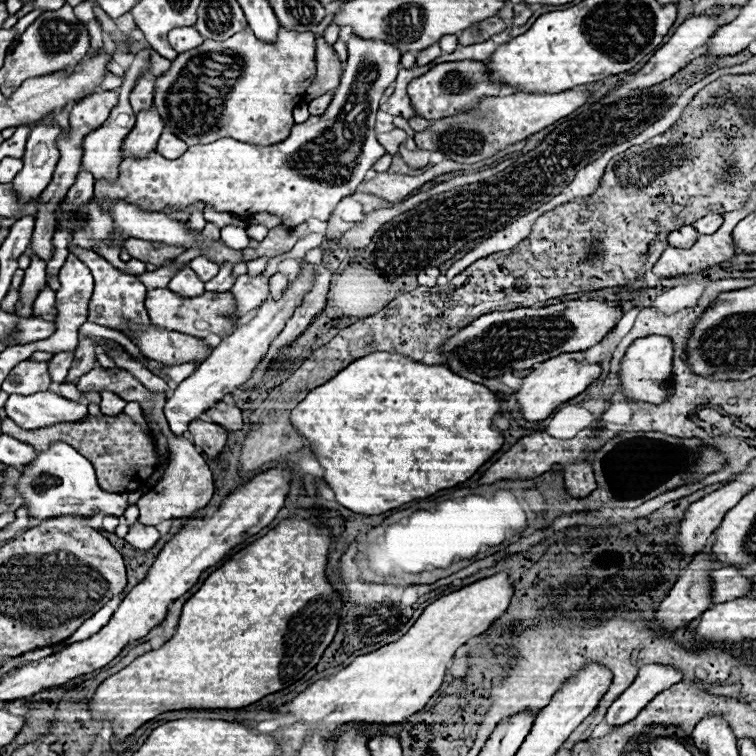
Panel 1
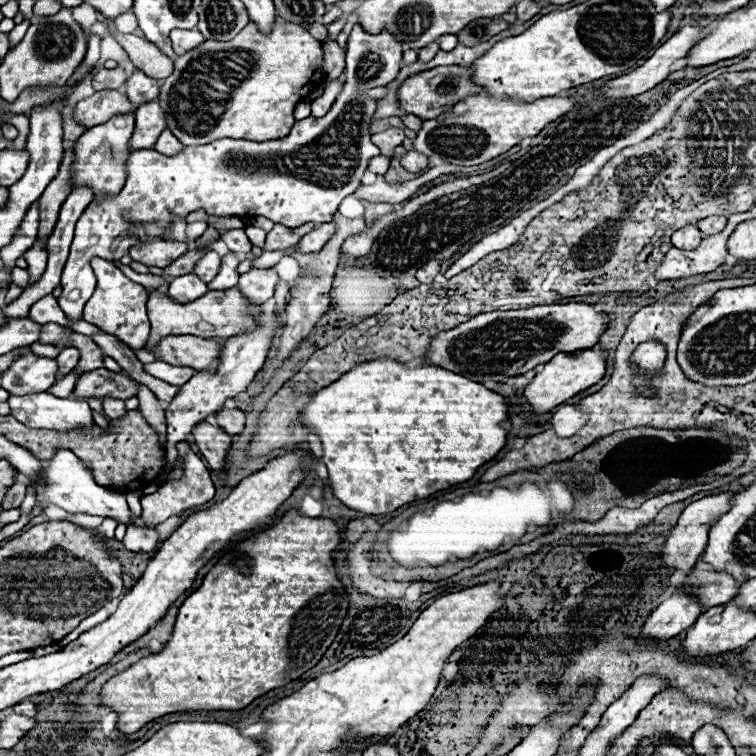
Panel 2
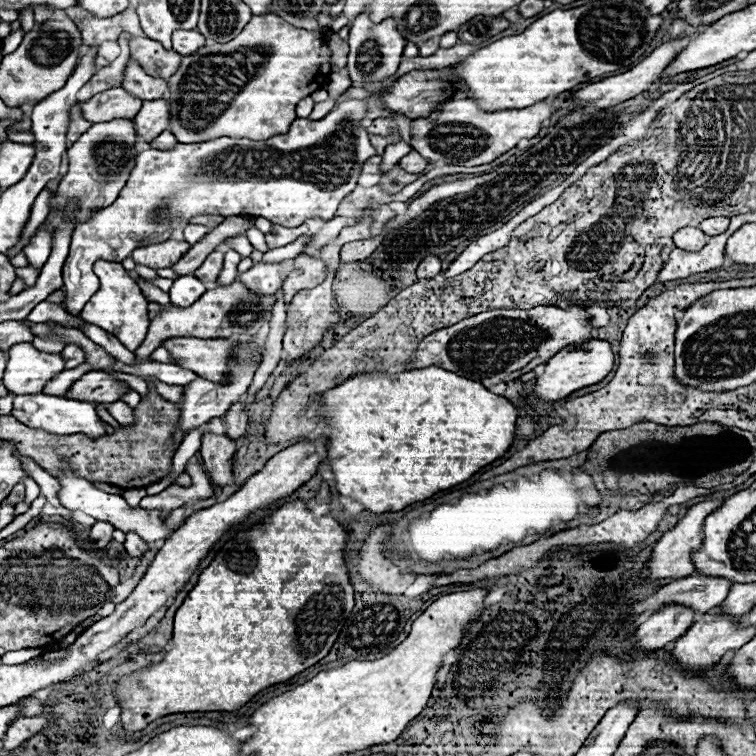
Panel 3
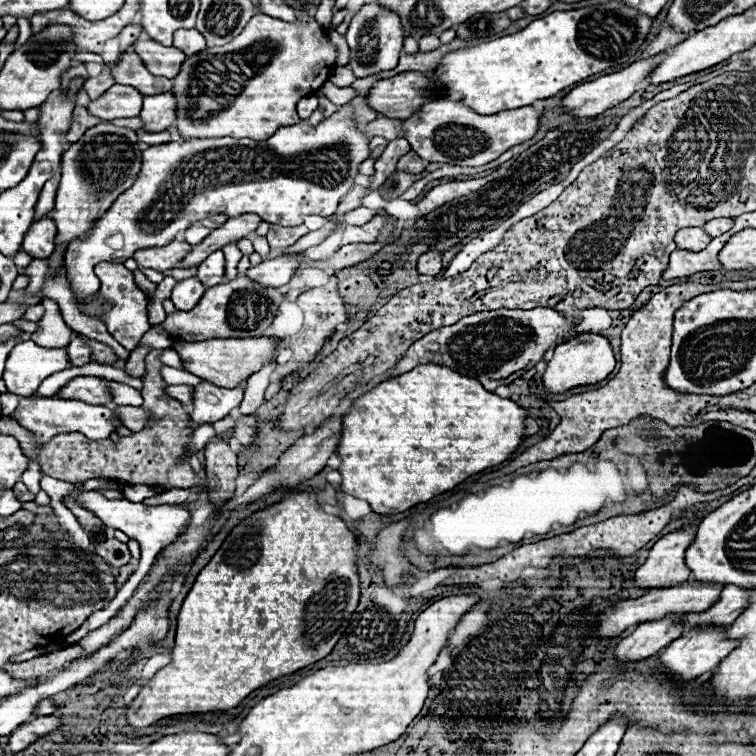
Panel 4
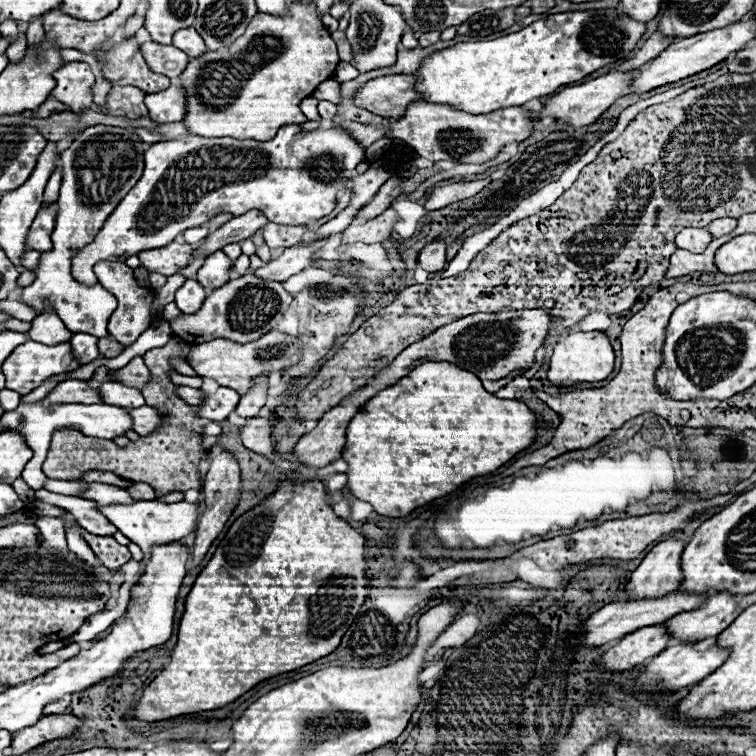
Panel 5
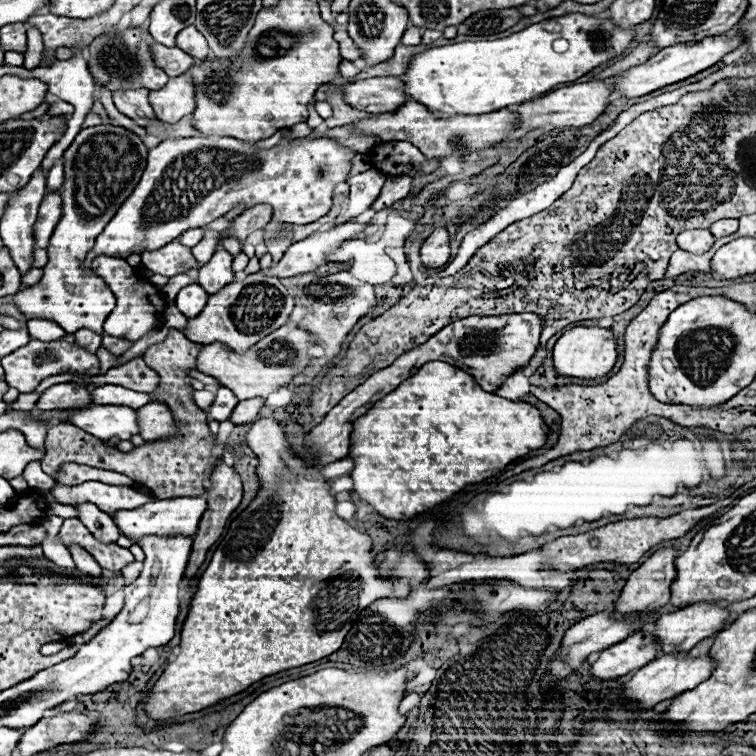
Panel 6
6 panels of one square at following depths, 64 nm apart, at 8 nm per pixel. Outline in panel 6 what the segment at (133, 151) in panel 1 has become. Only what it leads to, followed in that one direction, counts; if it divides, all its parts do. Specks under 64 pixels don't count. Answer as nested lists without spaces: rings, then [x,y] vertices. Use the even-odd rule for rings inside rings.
[[[188,74],[170,78],[162,90],[150,92],[148,100],[158,120],[178,122],[194,112],[194,84],[188,80]]]

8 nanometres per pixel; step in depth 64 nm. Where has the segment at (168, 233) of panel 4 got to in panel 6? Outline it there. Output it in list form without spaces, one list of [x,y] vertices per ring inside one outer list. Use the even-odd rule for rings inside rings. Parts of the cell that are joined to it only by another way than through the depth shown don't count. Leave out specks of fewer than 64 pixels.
[[[290,128],[282,130],[282,138],[278,144],[266,150],[258,150],[250,142],[242,142],[236,138],[168,138],[158,146],[148,150],[148,164],[144,170],[144,180],[140,178],[134,192],[122,202],[114,218],[106,224],[106,228],[98,234],[94,248],[86,254],[82,268],[88,272],[90,264],[96,256],[118,256],[128,258],[130,254],[142,254],[144,250],[156,250],[172,240],[176,240],[182,232],[190,228],[202,228],[208,222],[224,216],[228,210],[236,208],[240,202],[244,208],[256,204],[272,206],[272,218],[286,224],[310,224],[318,218],[326,216],[332,208],[332,190],[338,182],[346,182],[352,158],[356,152],[342,146],[338,140],[320,136],[320,138],[296,138],[290,140]]]

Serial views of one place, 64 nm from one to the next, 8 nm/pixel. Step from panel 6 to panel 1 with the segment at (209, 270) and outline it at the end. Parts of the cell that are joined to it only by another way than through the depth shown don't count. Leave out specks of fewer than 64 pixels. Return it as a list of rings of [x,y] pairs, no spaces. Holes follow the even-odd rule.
[[[196,256],[196,258],[192,258],[190,260],[190,268],[200,276],[200,280],[210,280],[210,278],[214,278],[216,274],[218,274],[218,266],[216,264],[212,264],[210,260],[206,260],[204,256]]]

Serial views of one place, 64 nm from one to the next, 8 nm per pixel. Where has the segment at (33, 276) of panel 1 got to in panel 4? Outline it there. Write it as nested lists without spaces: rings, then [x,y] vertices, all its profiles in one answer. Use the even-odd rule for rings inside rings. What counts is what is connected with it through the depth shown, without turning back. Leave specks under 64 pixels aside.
[[[44,216],[42,220],[34,222],[24,236],[22,250],[28,252],[34,260],[44,260],[54,252],[54,236],[56,236],[56,224],[50,216]]]

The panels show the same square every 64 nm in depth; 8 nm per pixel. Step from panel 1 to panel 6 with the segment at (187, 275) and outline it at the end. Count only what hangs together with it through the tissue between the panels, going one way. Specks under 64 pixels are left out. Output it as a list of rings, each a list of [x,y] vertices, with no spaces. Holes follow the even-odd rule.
[[[188,284],[178,292],[176,306],[186,318],[192,318],[202,312],[206,300],[208,300],[208,294],[200,284]]]

